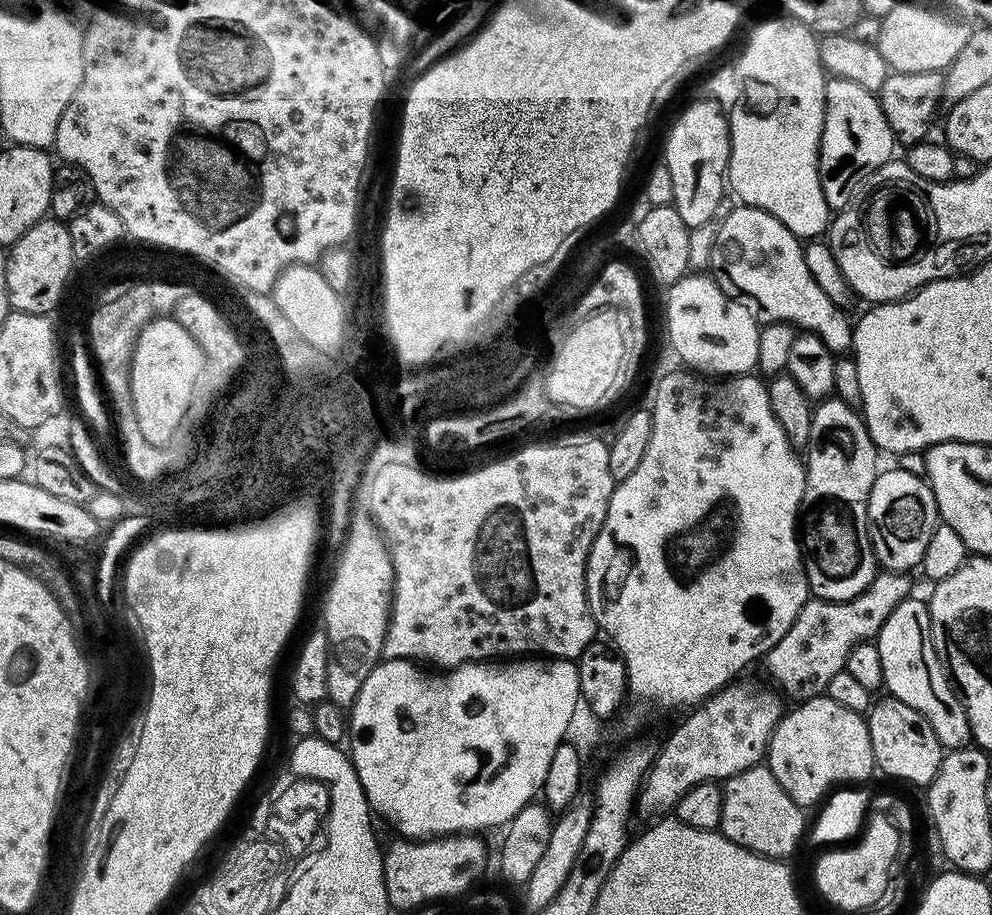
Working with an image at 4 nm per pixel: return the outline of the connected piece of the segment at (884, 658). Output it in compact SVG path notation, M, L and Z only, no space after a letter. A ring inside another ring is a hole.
M923 599L903 600L890 614L875 638L878 658L884 675L883 687L888 688L887 695L894 700L906 702L938 734L938 742L948 750L965 747L972 740L972 727L964 709L963 699L952 686L948 669L936 652L932 641L932 623L927 603Z

